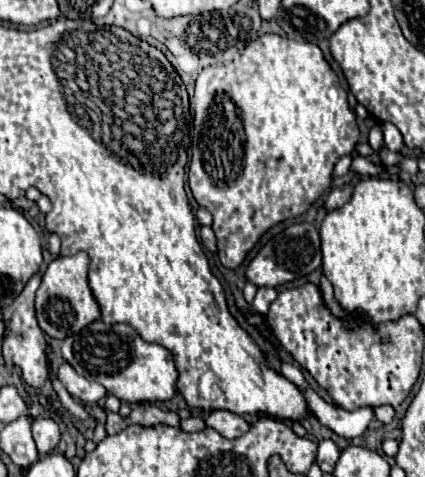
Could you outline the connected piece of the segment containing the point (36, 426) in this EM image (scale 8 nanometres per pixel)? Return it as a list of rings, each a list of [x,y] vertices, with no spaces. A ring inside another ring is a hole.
[[[41,418],[41,420],[35,420],[33,422],[33,440],[37,444],[37,450],[41,456],[47,456],[51,454],[59,440],[61,440],[61,432],[59,432],[59,426],[51,420],[51,418]]]

